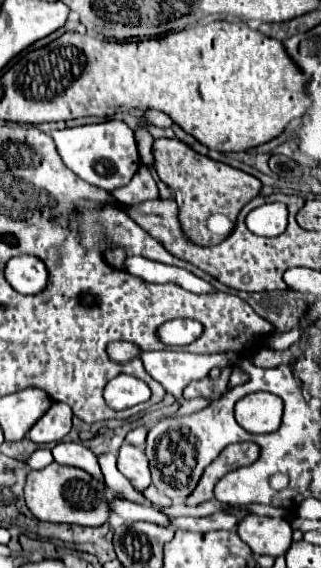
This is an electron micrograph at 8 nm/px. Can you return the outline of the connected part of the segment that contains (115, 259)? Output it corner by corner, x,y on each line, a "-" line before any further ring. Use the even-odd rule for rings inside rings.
108,249
108,251
104,251
104,257
106,257
108,265
120,269
120,267
122,267
122,261
124,261
124,257
126,257
126,253
124,253
122,249

